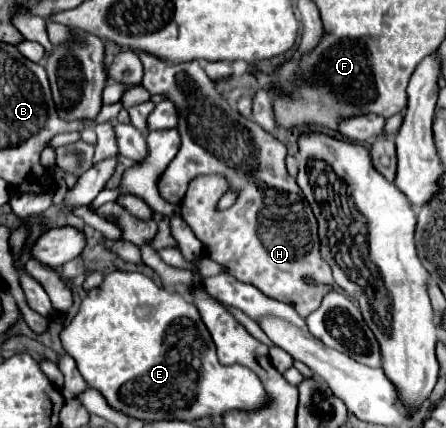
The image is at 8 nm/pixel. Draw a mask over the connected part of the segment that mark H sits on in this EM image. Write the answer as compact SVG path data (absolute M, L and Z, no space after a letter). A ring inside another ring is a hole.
M121 50L115 56L113 64L109 66L109 78L117 84L129 84L129 86L143 84L151 94L161 94L163 98L175 104L179 114L177 126L183 128L183 140L181 140L181 150L167 166L165 174L159 178L159 194L163 200L171 204L181 204L185 198L185 202L181 204L181 216L189 224L189 228L197 228L197 238L207 250L207 256L213 262L221 264L225 268L225 274L237 278L239 282L253 284L257 290L261 290L265 296L273 300L293 306L301 318L317 310L323 296L333 288L333 276L331 276L329 264L321 258L321 252L319 252L317 220L301 188L285 168L285 150L277 152L277 138L265 132L257 122L251 122L249 118L241 116L229 104L229 100L215 88L213 80L203 72L197 60L171 66L169 62L161 62L159 58L153 58L147 54L137 56L133 50ZM203 174L221 174L229 184L223 182L221 176L197 178ZM227 190L237 190L237 202L231 208L219 212L215 204Z

